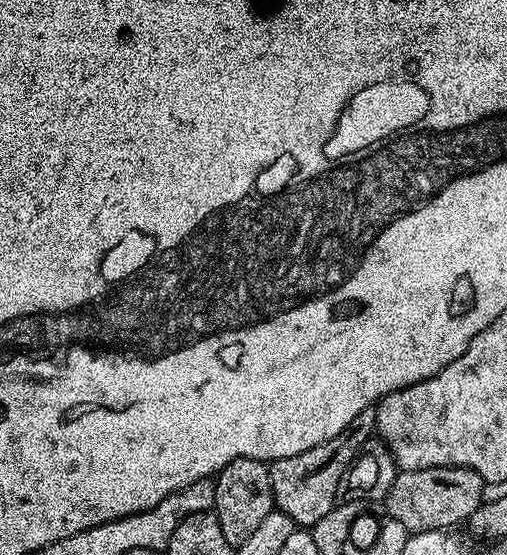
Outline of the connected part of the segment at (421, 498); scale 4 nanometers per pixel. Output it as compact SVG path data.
M431 467L430 469L418 469L417 471L401 470L396 480L390 485L388 496L382 500L382 507L385 507L387 518L406 525L410 533L418 531L448 531L456 529L459 525L467 524L470 516L480 508L484 502L485 481L481 475L474 473L465 467Z

